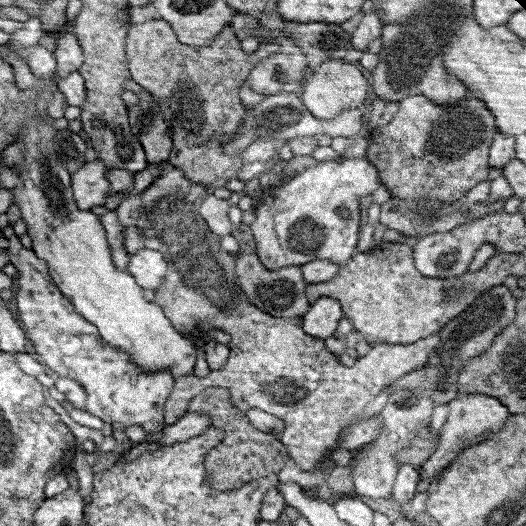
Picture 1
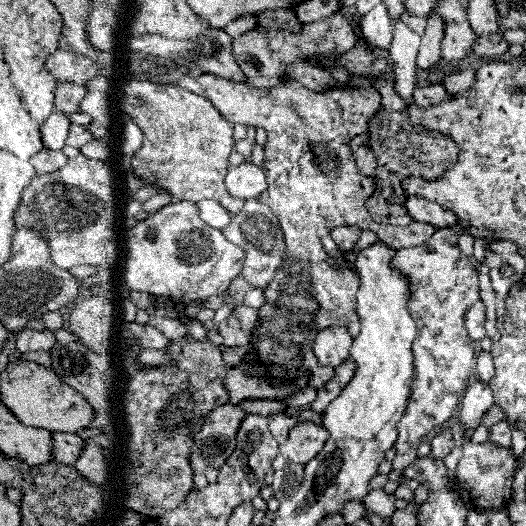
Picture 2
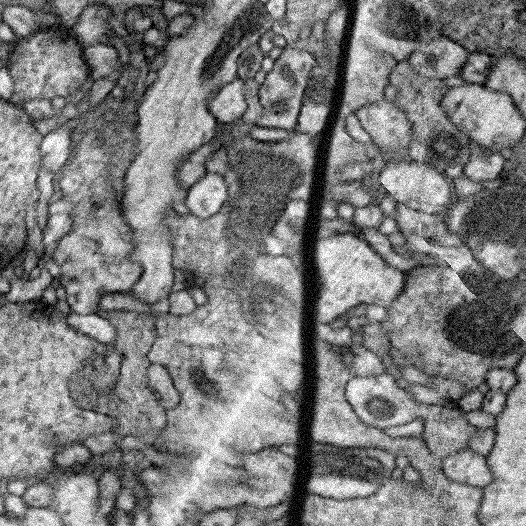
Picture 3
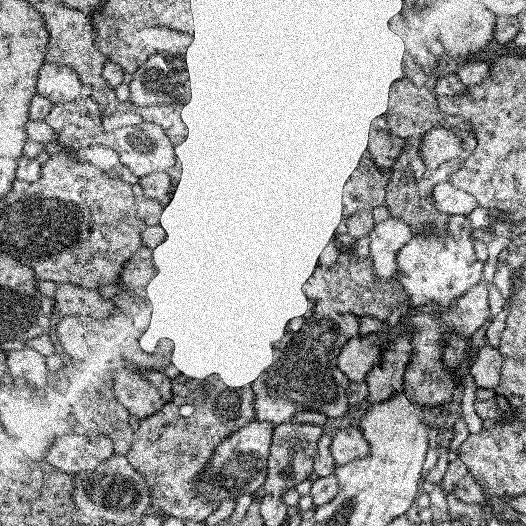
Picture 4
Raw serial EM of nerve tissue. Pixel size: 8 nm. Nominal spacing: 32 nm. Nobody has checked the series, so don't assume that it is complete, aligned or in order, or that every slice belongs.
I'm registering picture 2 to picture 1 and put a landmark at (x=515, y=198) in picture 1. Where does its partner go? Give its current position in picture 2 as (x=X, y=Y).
(x=75, y=120)

